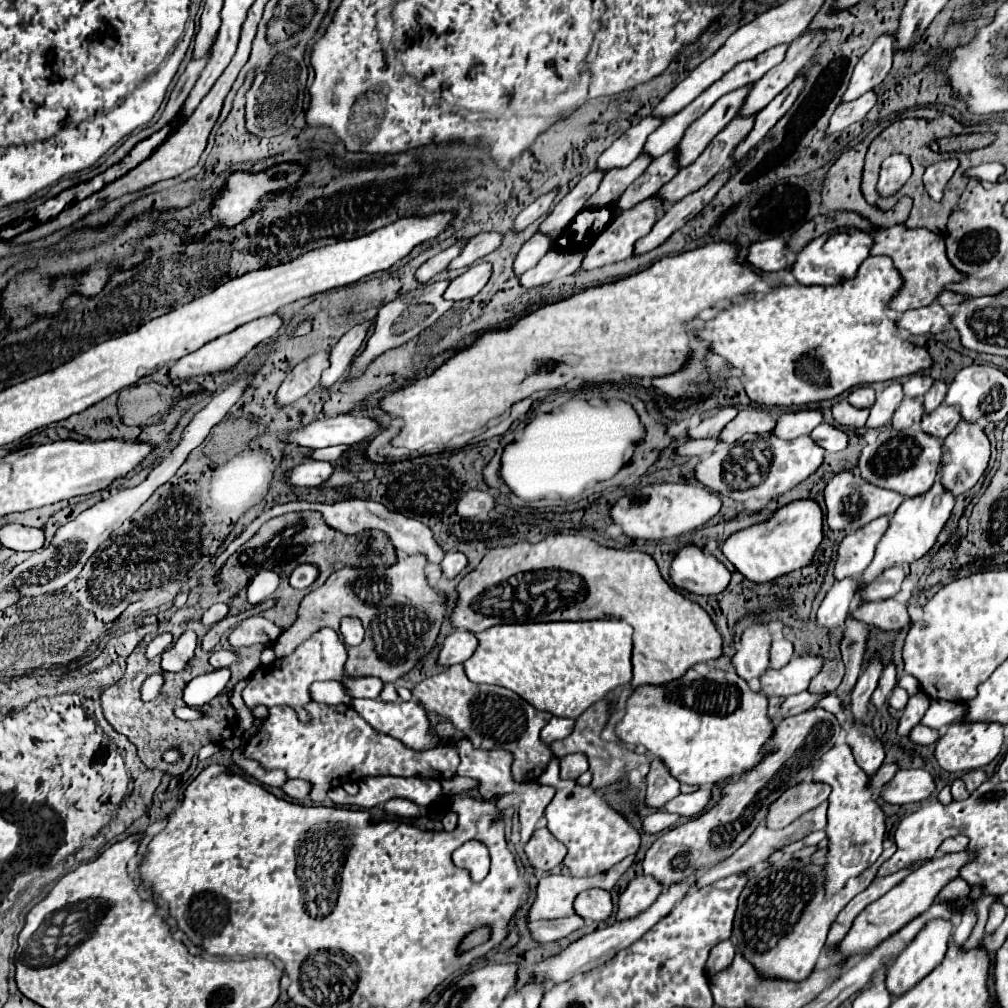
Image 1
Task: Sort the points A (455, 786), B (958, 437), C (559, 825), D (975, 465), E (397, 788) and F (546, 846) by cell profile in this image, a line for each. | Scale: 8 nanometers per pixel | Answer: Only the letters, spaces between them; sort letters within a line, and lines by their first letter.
A
B D
C
E
F

